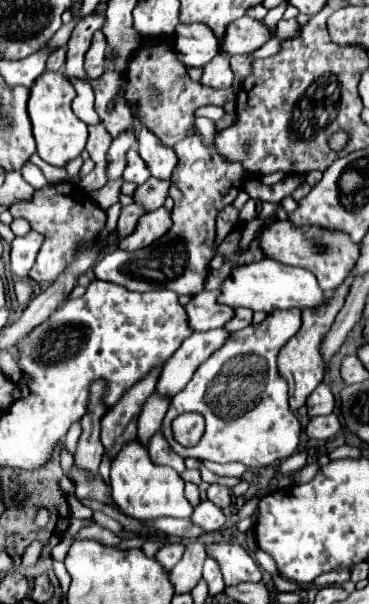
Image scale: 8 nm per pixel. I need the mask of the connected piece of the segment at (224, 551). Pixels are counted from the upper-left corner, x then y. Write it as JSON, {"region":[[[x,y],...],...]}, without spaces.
{"region":[[[208,544],[208,555],[212,556],[222,570],[226,586],[238,586],[242,582],[260,582],[262,574],[256,574],[256,560],[238,544]]]}

